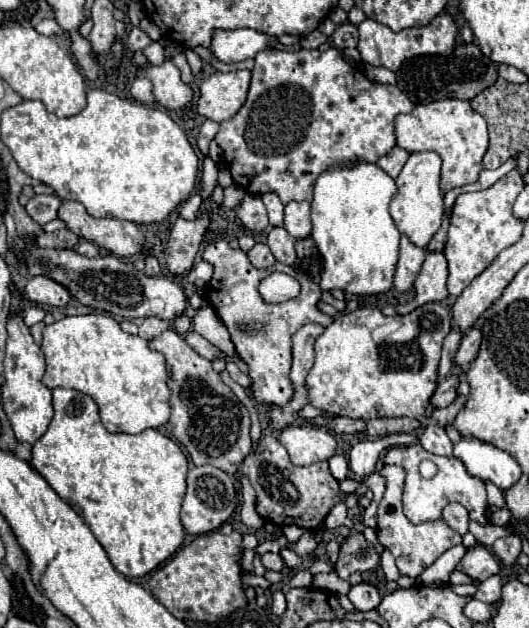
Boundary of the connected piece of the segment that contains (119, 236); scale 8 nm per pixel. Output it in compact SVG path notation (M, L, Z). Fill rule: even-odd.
M62 202L58 216L76 236L90 240L120 258L130 258L146 250L144 234L140 226L132 222L118 218L94 218L80 202Z

